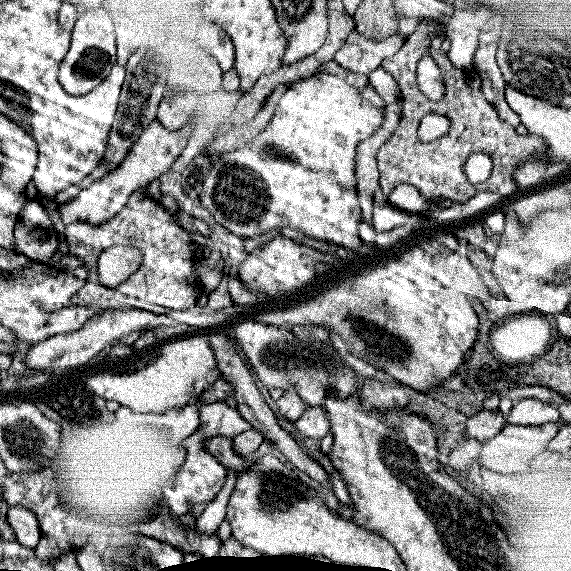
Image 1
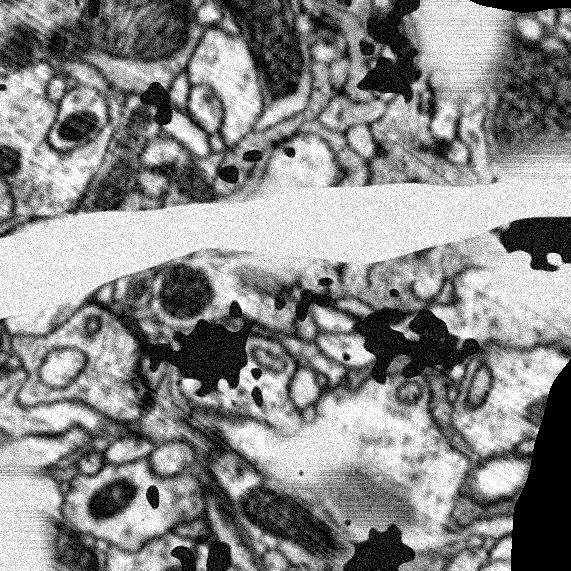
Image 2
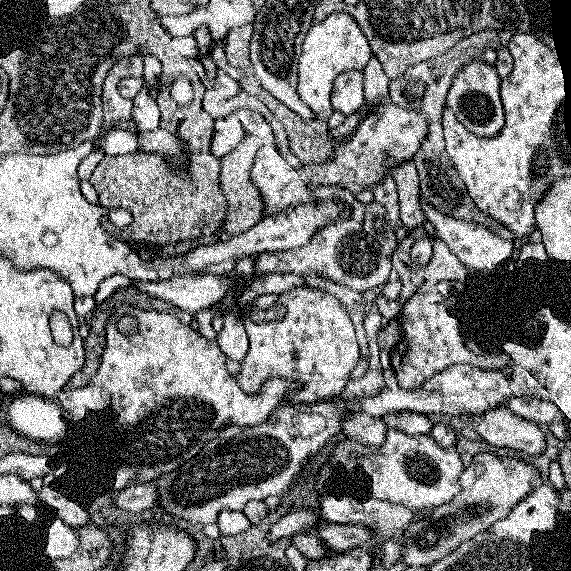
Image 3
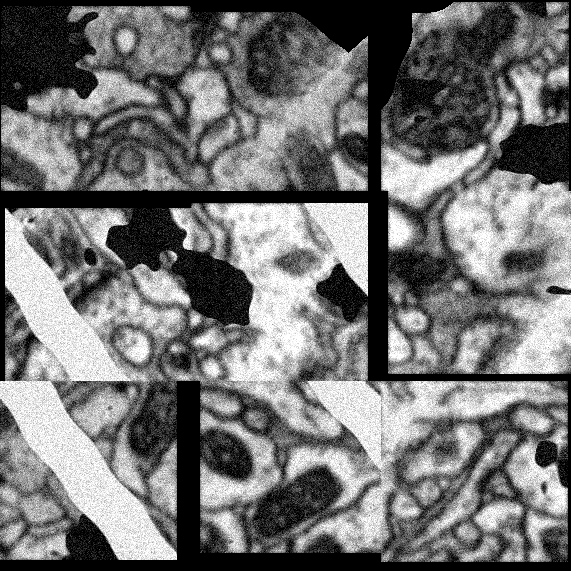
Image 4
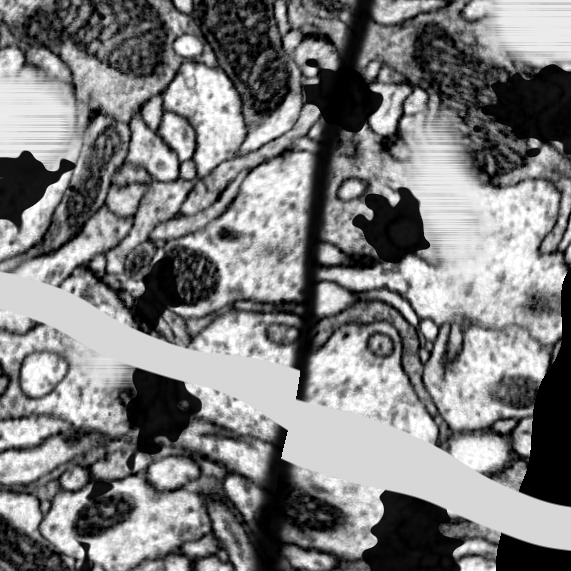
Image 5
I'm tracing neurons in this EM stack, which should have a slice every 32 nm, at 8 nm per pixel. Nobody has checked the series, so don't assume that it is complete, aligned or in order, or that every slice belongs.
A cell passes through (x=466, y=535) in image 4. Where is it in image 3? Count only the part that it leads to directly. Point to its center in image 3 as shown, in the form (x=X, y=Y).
(x=309, y=545)

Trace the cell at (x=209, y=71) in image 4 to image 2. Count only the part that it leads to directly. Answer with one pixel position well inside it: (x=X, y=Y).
(x=224, y=62)

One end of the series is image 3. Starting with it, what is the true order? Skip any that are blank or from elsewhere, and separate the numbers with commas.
3, 2, 5, 1, 4

